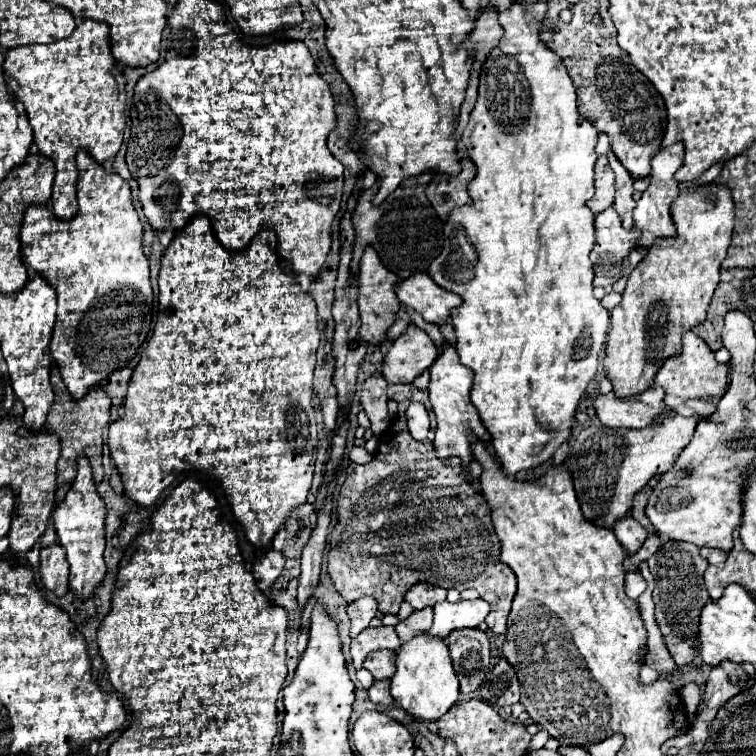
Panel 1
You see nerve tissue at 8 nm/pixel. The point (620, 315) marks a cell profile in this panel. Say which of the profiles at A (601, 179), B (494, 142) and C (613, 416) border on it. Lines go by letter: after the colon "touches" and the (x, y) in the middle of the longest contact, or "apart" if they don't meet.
A: apart
B: touches (608, 328)
C: touches (630, 394)

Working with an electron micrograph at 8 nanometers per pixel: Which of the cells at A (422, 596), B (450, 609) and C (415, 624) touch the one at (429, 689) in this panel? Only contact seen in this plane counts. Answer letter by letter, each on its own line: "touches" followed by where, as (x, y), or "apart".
A: apart
B: touches (435, 635)
C: touches (415, 635)

